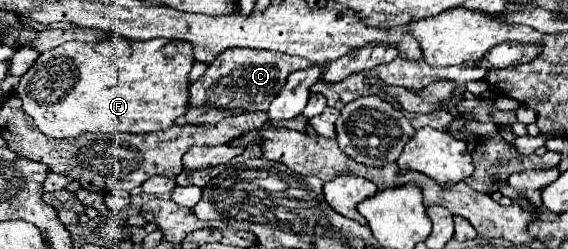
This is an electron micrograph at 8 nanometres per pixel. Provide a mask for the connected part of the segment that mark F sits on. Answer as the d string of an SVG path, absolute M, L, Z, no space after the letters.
M113 36L113 38L105 38L105 40L97 40L97 42L67 42L61 46L55 46L47 52L41 52L39 58L35 60L35 64L21 76L21 82L17 86L17 96L23 100L23 110L33 118L33 122L37 124L37 128L51 136L51 138L75 138L81 132L113 132L113 134L123 134L123 132L133 132L133 134L145 134L145 132L157 132L157 130L167 130L175 124L177 118L185 116L189 110L189 72L193 68L193 48L191 44L183 44L183 40L131 40L131 38L123 38L123 36Z

